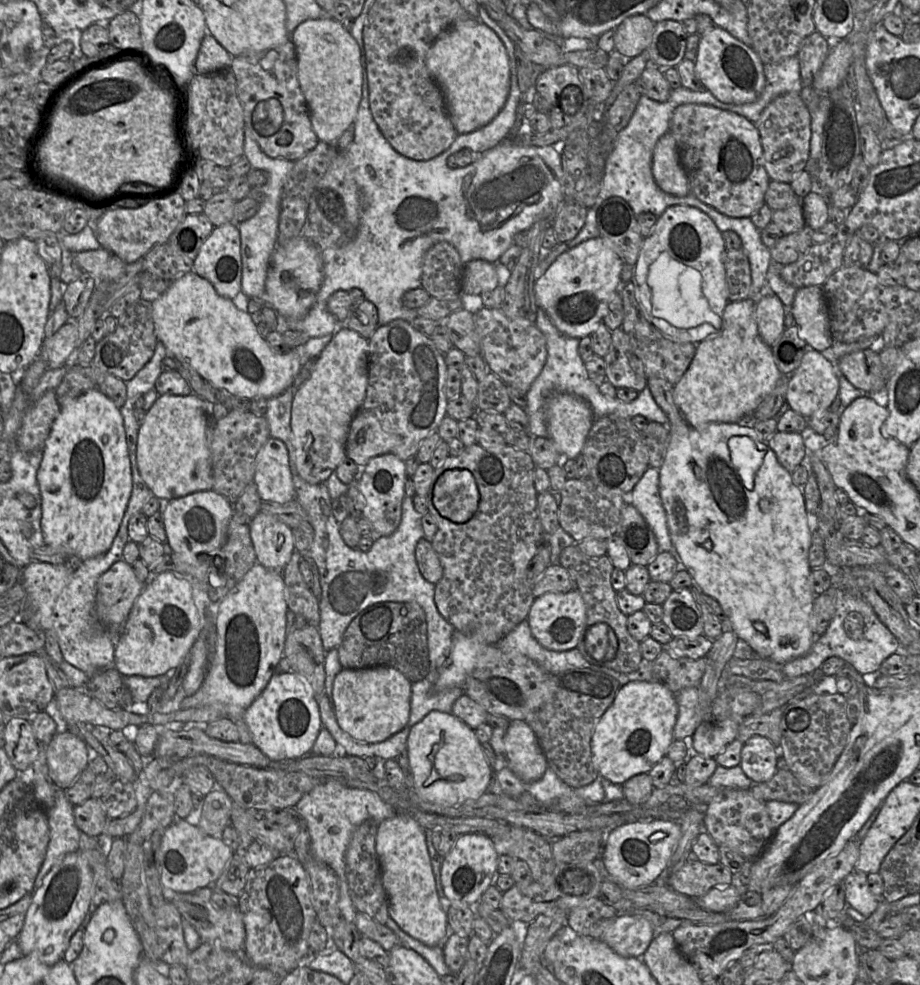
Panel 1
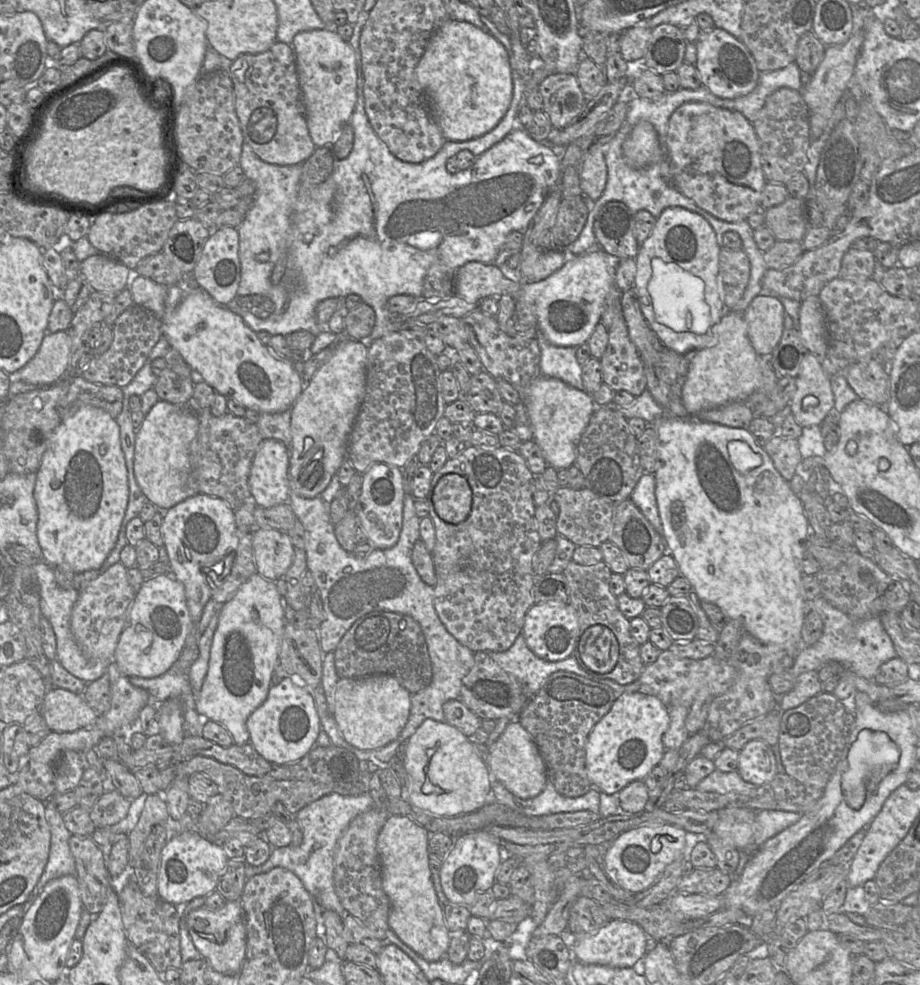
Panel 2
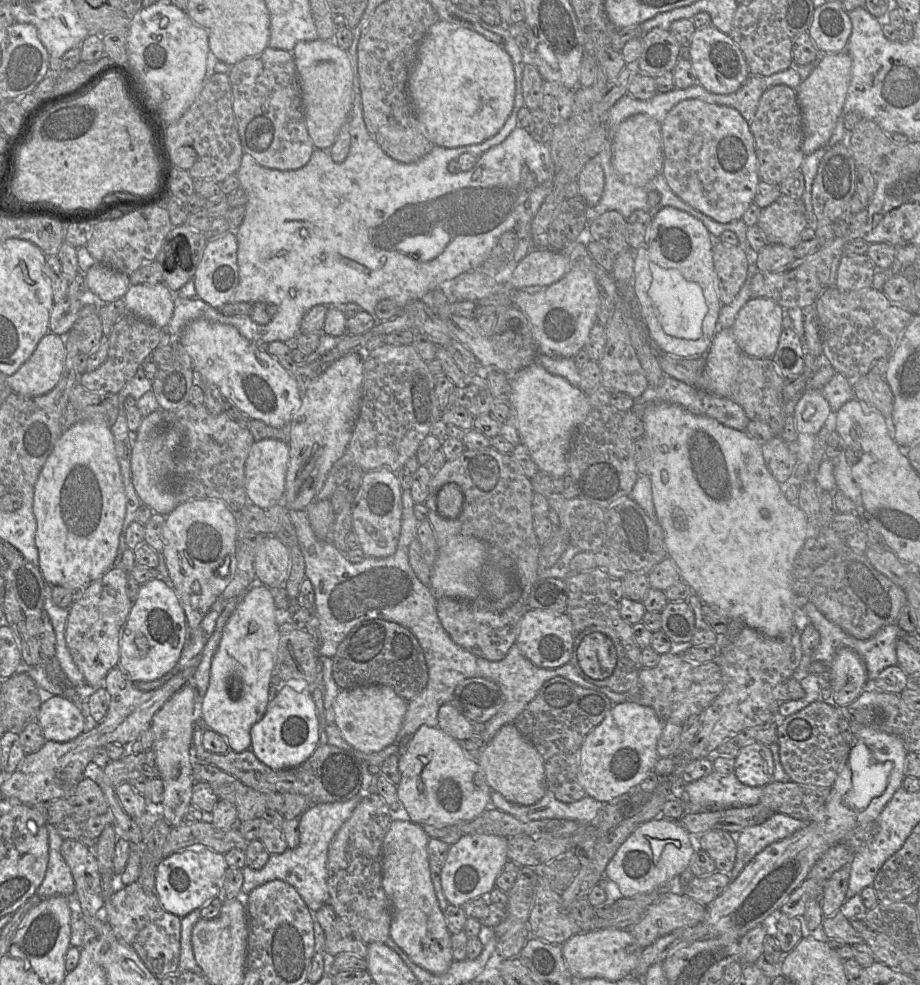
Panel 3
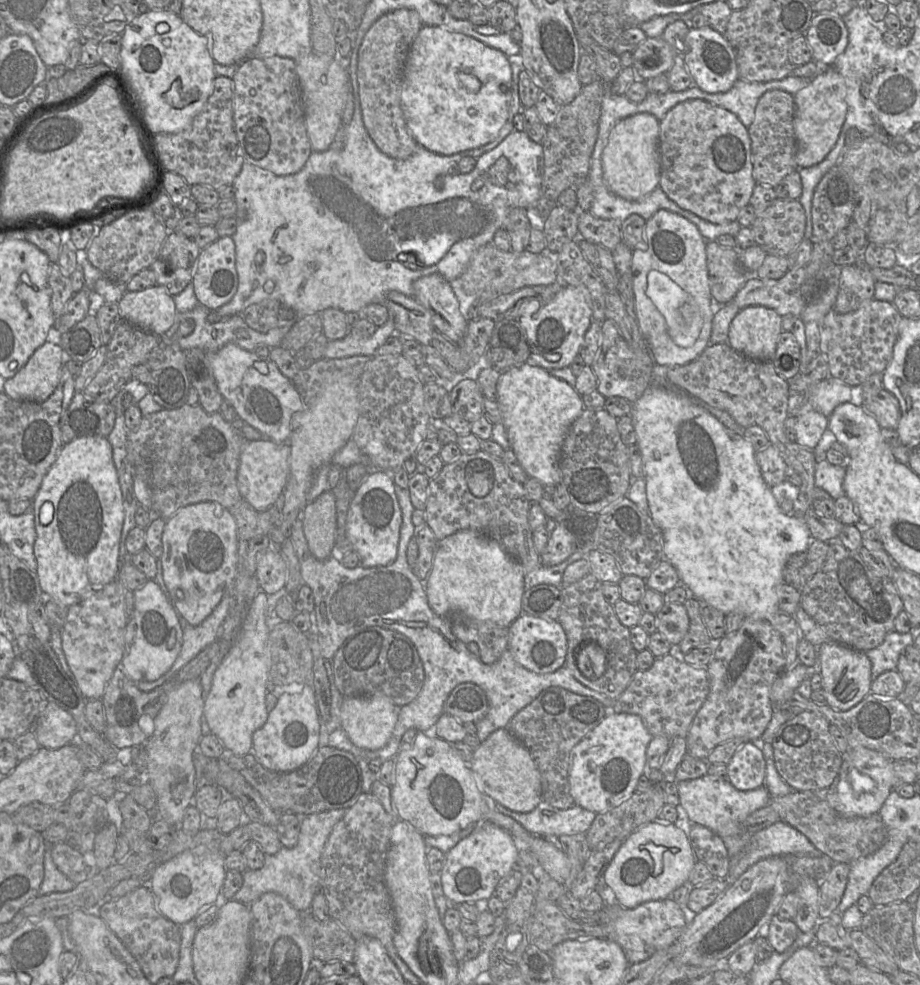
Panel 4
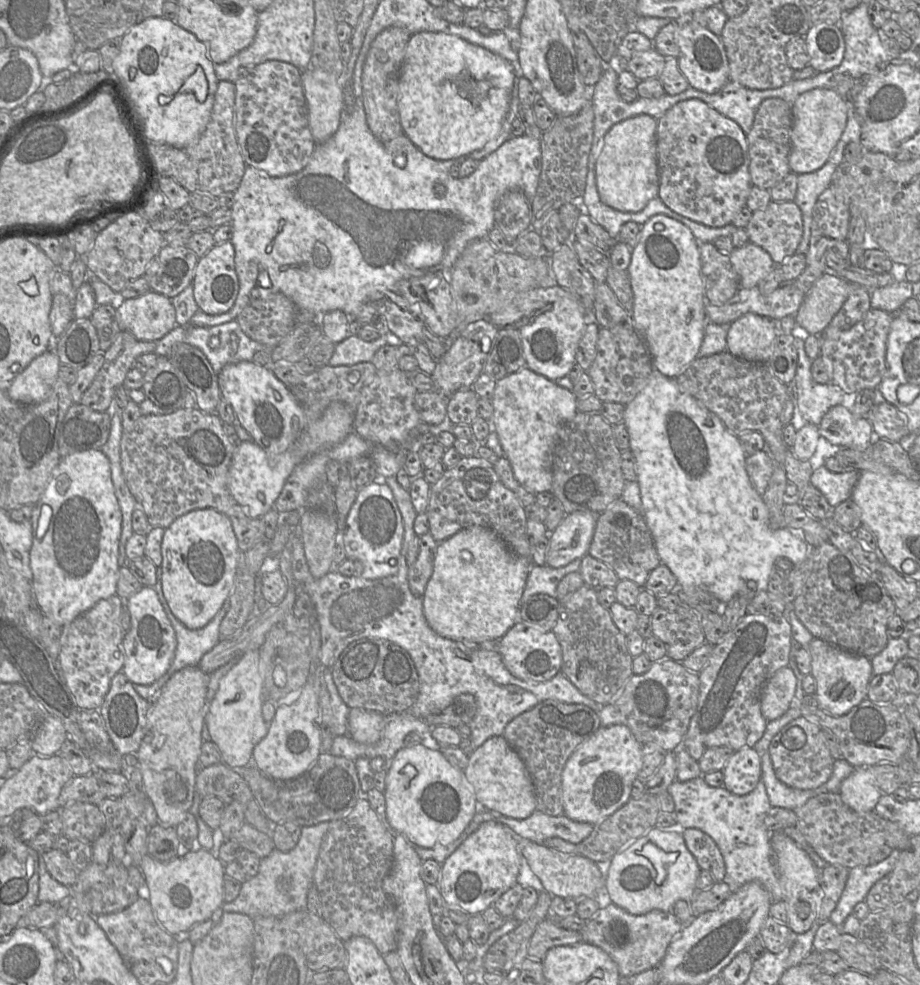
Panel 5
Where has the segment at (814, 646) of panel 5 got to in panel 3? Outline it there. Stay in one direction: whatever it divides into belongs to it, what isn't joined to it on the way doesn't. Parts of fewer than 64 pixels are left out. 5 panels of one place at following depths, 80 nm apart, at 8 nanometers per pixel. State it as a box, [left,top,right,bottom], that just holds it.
[830,648,867,706]

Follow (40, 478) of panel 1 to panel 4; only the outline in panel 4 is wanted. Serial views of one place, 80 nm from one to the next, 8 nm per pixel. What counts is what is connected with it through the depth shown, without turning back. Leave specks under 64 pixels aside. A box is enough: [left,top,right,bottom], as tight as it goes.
[32,436,124,608]

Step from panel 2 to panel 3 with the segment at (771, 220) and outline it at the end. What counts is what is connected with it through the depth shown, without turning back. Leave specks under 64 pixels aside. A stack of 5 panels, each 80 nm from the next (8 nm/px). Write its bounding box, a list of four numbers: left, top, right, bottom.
[757,195,808,249]

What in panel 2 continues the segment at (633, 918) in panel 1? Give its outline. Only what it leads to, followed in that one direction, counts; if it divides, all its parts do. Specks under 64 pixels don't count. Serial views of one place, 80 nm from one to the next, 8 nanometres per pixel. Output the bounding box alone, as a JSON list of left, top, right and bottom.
[572,920,657,968]

